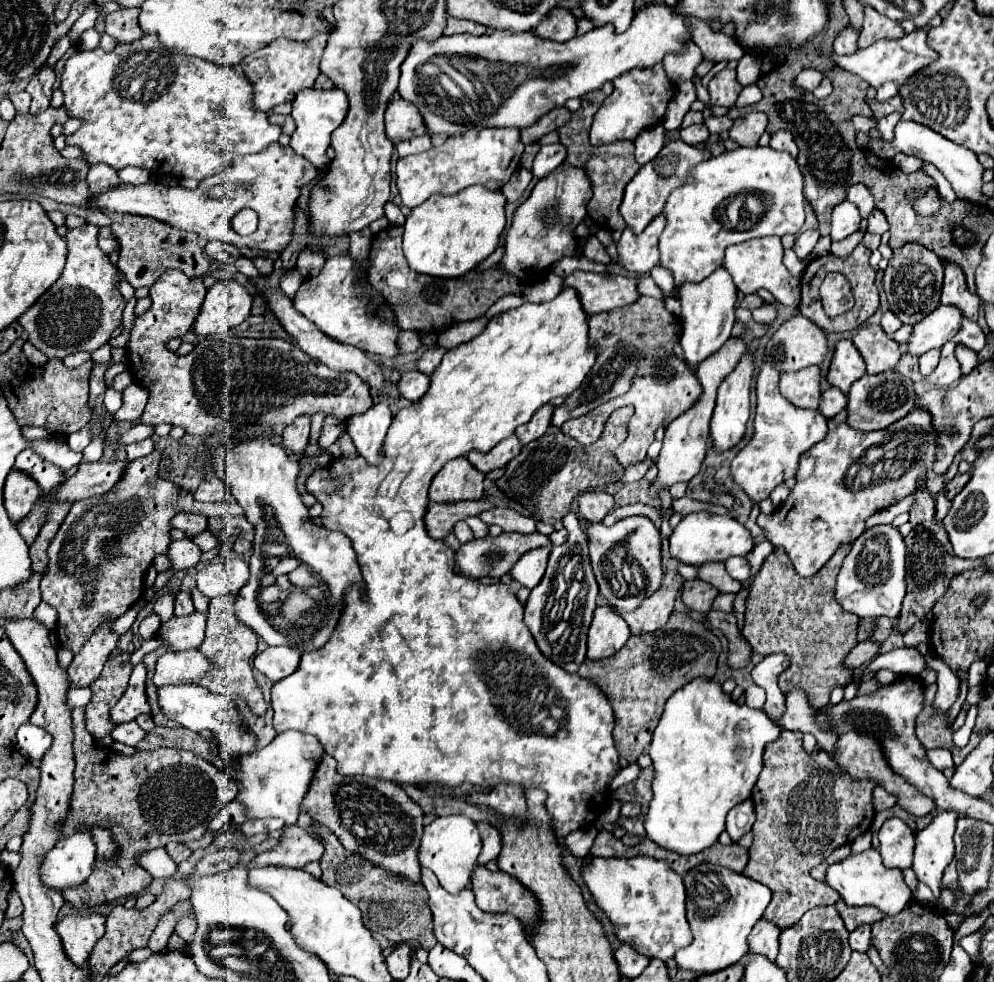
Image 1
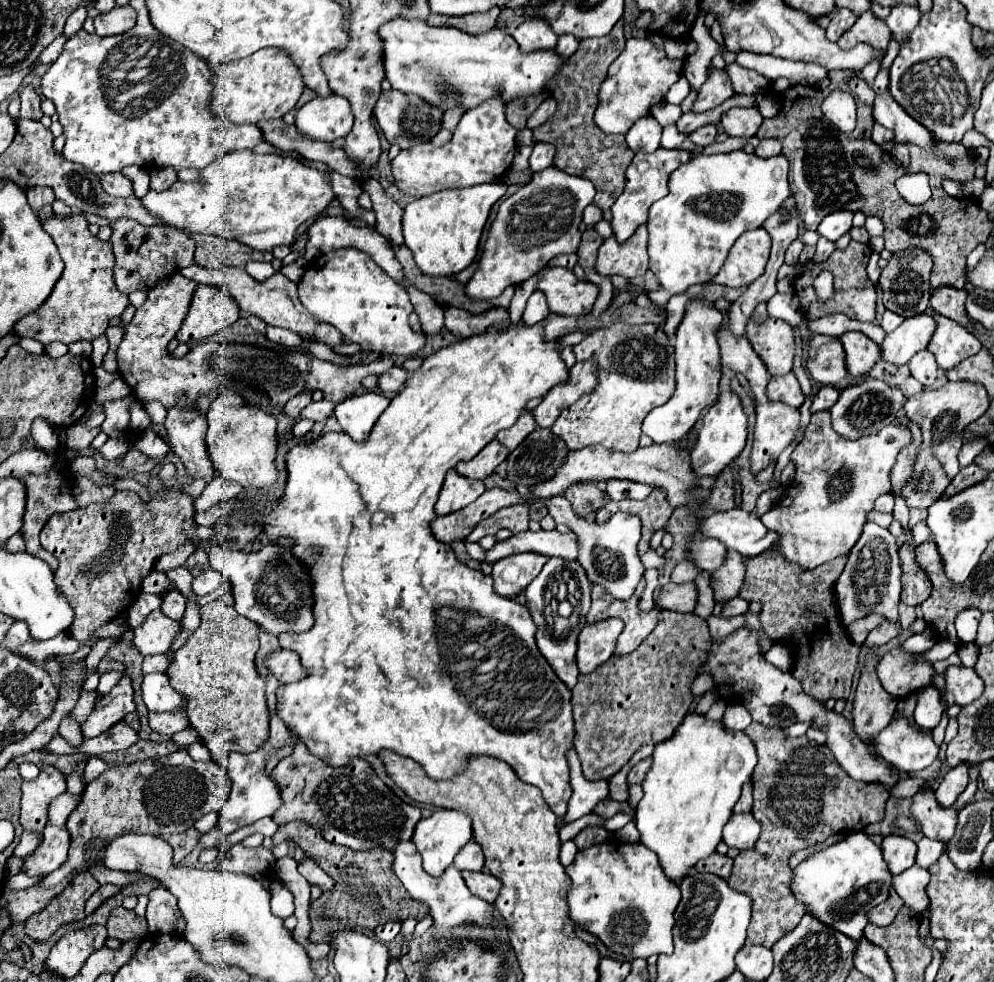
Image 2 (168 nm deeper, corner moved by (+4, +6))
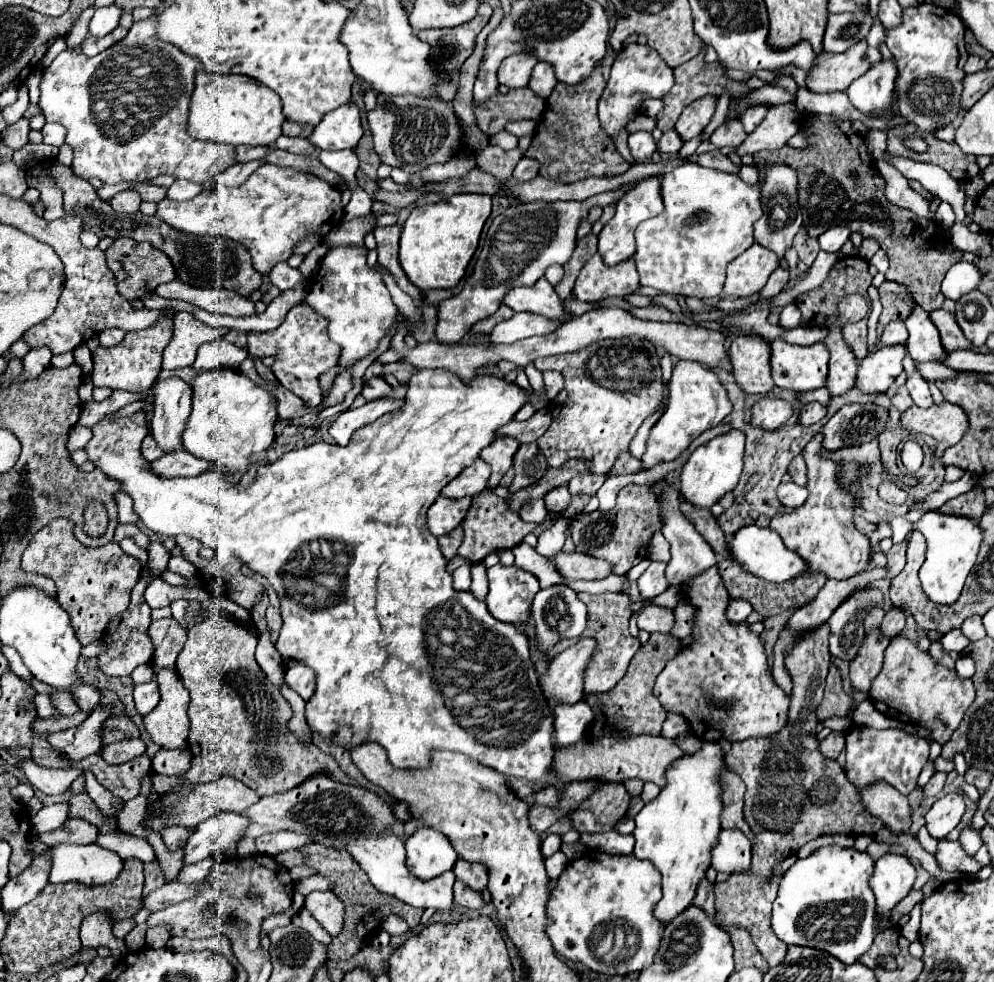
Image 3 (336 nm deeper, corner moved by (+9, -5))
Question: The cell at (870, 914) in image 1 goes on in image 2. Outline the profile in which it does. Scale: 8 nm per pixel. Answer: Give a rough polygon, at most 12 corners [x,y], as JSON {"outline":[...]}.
{"outline":[[893,891],[887,901],[875,905],[867,917],[871,923],[889,925],[903,907]]}

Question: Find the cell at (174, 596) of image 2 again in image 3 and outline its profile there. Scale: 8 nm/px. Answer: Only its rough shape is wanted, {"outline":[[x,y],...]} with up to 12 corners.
{"outline":[[174,618],[154,620],[152,670],[174,668],[186,628]]}

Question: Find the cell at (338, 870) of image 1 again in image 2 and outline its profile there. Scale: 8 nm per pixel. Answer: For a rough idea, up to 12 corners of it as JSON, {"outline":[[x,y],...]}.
{"outline":[[305,821],[279,827],[335,881],[309,917],[375,929],[429,915],[393,873],[393,855],[325,841]]}

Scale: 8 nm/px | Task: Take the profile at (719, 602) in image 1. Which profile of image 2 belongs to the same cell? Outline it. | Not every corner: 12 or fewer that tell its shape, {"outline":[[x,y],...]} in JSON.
{"outline":[[703,575],[695,579],[699,599],[695,613],[707,619],[713,613],[715,599],[711,585]]}

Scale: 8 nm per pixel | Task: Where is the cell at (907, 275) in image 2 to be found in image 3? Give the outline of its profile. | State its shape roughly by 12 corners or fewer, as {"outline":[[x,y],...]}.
{"outline":[[896,282],[880,288],[880,324],[904,320],[912,312],[912,296]]}

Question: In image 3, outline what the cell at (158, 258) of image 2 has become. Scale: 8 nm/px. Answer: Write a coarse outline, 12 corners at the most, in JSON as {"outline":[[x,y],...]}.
{"outline":[[116,238],[106,262],[126,300],[176,278],[162,250]]}

